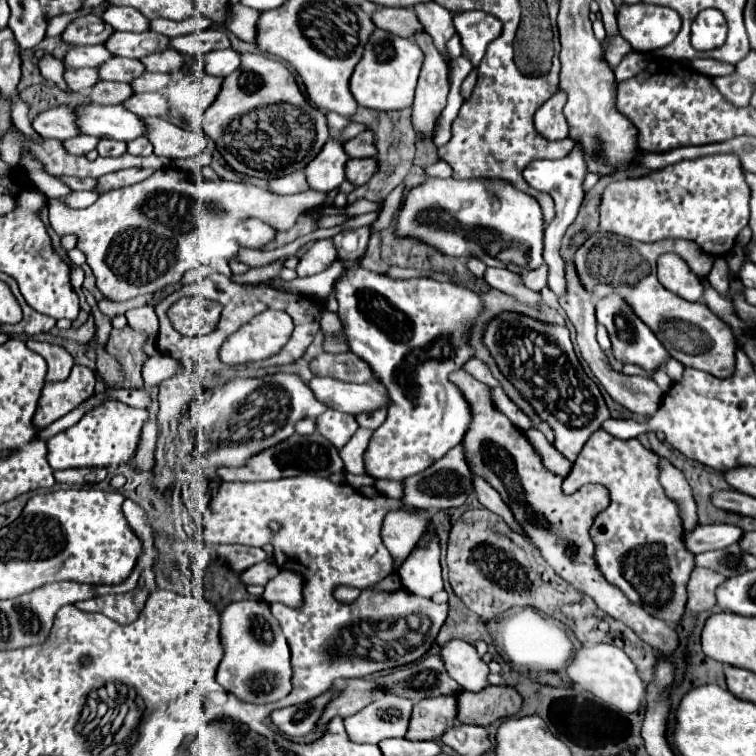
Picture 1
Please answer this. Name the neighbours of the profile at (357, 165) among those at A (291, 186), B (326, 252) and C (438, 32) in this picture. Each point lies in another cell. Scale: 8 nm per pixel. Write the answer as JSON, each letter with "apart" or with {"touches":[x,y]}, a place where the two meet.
{"A":"apart","B":"apart","C":"apart"}

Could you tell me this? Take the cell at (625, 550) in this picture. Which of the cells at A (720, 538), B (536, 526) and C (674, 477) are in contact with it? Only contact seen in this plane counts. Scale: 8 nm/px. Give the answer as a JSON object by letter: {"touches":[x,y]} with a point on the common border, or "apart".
{"A":{"touches":[685,545]},"B":{"touches":[594,551]},"C":{"touches":[670,496]}}

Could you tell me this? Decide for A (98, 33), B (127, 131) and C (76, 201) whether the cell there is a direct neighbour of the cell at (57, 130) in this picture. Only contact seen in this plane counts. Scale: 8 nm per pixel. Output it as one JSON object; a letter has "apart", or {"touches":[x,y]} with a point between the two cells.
{"A":"apart","B":{"touches":[74,119]},"C":"apart"}

